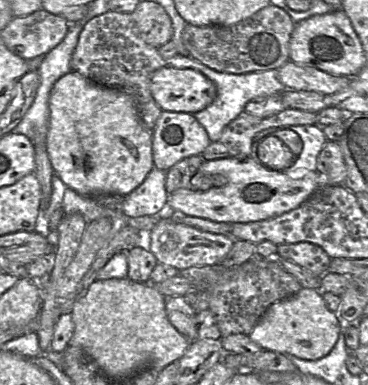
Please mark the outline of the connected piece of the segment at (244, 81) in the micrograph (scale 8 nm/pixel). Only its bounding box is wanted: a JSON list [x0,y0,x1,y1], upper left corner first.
[167,54,287,142]

